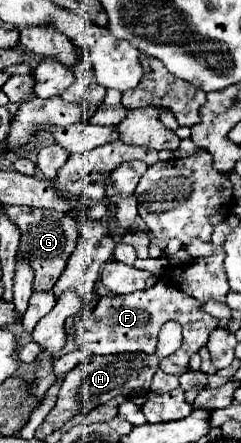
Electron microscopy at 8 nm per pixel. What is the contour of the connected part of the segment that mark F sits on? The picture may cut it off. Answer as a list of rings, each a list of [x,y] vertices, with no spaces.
[[[157,281],[155,287],[137,291],[133,295],[115,295],[101,297],[97,307],[89,317],[77,319],[73,327],[75,343],[91,355],[117,355],[117,353],[155,353],[157,351],[157,333],[165,321],[177,321],[183,325],[183,345],[173,353],[161,359],[161,371],[173,373],[181,377],[189,371],[189,357],[205,347],[211,331],[219,327],[219,321],[203,311],[203,303],[177,291],[177,287],[169,287],[167,283]]]

